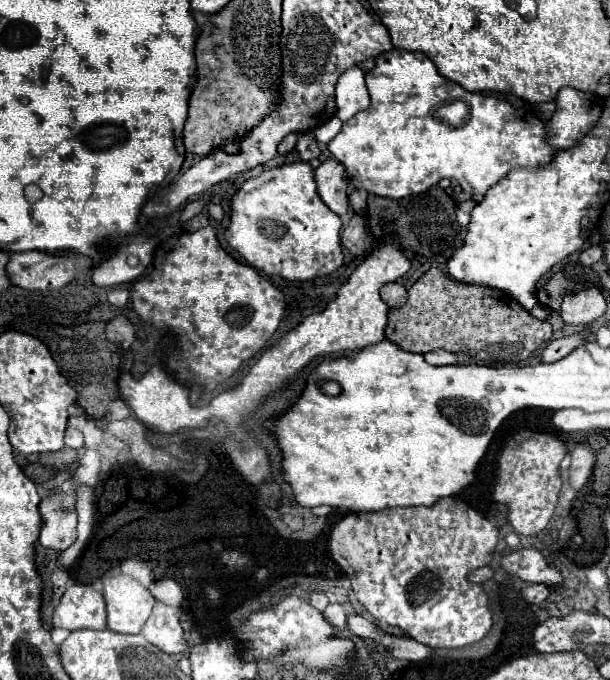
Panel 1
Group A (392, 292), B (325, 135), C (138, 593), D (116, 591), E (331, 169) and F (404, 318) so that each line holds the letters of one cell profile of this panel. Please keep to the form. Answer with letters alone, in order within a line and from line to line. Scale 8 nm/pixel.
A
B
C D
E
F

